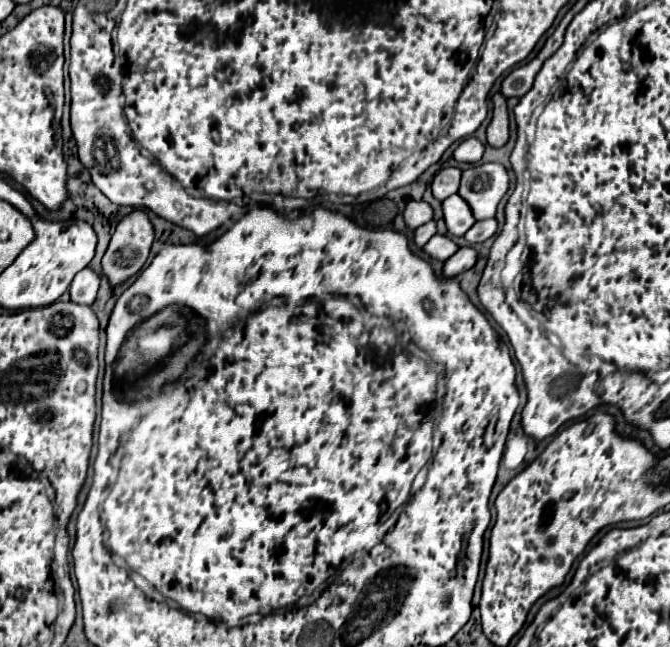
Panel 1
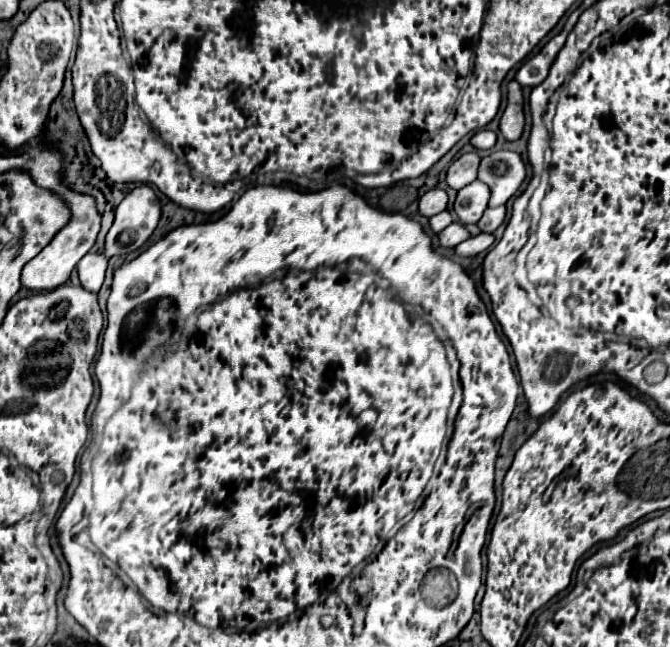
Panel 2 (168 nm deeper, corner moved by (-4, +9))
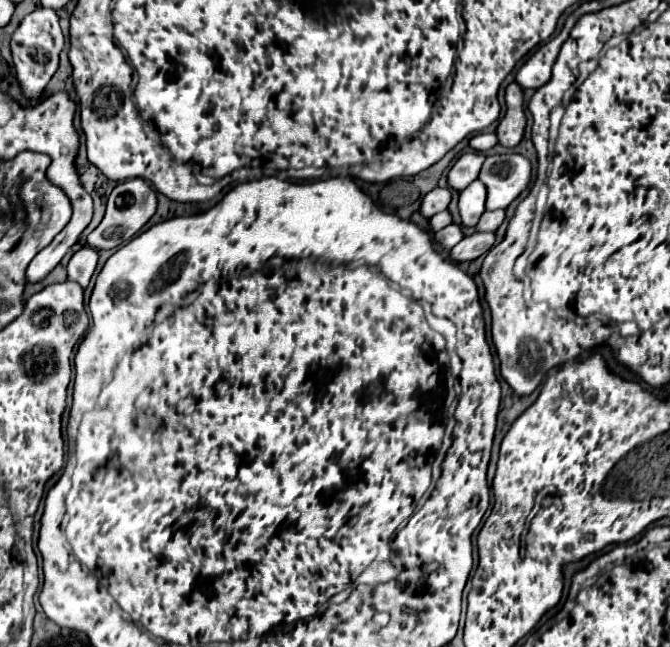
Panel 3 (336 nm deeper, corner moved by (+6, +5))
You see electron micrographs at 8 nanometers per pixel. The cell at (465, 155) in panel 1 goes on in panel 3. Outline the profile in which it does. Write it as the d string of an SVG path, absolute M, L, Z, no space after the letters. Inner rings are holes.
M477 133L475 137L471 137L469 145L475 151L487 151L487 149L491 149L491 147L497 145L497 137L495 137L495 133Z

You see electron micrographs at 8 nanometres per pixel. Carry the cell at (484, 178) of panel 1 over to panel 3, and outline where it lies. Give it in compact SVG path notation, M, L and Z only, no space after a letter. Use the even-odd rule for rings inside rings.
M523 155L487 157L479 181L487 187L487 211L507 209L507 205L529 185L531 163Z

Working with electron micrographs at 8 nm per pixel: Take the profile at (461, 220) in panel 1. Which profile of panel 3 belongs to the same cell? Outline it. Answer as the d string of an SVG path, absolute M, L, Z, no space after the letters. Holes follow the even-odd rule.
M473 181L471 185L467 185L459 193L457 207L459 207L459 213L461 213L465 227L477 225L481 213L485 211L485 197L487 197L487 191L485 191L485 185L481 181Z

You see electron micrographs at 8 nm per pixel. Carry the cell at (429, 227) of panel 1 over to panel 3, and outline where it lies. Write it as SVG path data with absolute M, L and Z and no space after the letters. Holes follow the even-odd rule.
M441 211L441 213L433 215L429 219L429 223L431 223L431 231L439 231L451 223L451 215L449 215L449 211Z

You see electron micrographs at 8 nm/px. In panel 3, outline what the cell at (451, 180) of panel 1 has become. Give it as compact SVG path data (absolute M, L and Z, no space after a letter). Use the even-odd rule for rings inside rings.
M465 153L465 155L461 155L455 161L455 165L449 169L449 173L447 173L449 185L453 189L457 189L457 191L465 189L471 181L477 179L483 161L485 161L485 155L477 155L477 153Z

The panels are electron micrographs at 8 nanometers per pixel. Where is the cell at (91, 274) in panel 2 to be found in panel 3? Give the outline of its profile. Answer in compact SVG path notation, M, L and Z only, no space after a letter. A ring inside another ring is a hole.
M83 247L79 249L69 265L67 265L67 271L69 271L69 281L75 281L79 283L83 289L89 285L93 273L95 273L95 267L97 267L97 251L93 247Z

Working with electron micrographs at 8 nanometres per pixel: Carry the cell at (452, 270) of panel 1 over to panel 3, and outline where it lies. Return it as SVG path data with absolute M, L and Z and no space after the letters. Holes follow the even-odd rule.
M473 233L465 239L461 239L461 243L457 243L451 249L451 259L453 261L473 261L479 255L487 253L495 243L495 233Z

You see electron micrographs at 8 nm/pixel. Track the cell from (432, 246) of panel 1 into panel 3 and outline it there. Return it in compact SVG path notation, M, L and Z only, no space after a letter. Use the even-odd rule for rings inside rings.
M451 223L451 225L447 225L445 229L441 229L441 231L435 233L435 241L437 241L443 249L451 249L451 247L455 247L461 239L463 239L461 227L455 225L455 223Z

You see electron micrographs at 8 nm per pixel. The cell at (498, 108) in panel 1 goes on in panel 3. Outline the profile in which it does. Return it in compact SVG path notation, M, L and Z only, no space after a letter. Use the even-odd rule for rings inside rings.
M509 83L505 89L505 117L497 125L497 139L503 147L515 147L525 131L525 113L523 113L523 89L517 83Z

